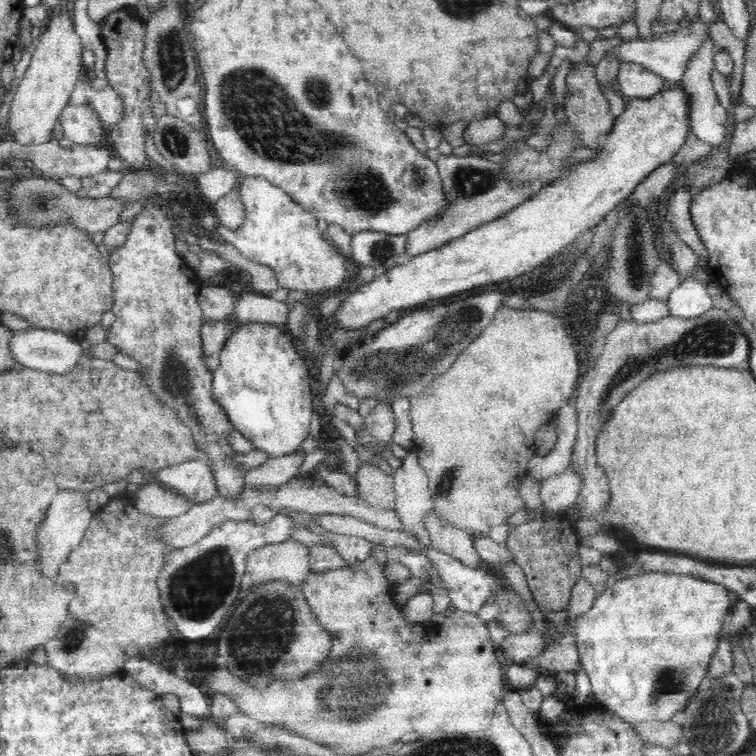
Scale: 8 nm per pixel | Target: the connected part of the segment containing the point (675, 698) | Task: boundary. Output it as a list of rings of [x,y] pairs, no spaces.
[[[652,571],[651,573],[626,576],[618,581],[616,580],[615,583],[612,582],[606,590],[594,598],[590,610],[580,612],[573,623],[574,645],[578,649],[578,664],[580,664],[581,668],[584,669],[584,673],[588,676],[590,691],[594,694],[602,710],[610,712],[626,724],[651,720],[660,720],[660,722],[671,720],[676,710],[682,711],[684,706],[688,704],[688,698],[696,694],[700,682],[704,680],[708,660],[712,658],[712,654],[716,650],[716,642],[718,642],[720,630],[725,626],[724,617],[730,608],[731,604],[728,599],[727,590],[724,590],[722,586],[710,584],[710,582],[702,582],[698,578],[688,578],[688,576],[682,574]]]

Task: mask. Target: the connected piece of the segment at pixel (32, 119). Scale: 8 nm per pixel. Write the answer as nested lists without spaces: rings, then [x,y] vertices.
[[[65,11],[46,22],[41,35],[32,44],[32,57],[8,108],[10,138],[24,146],[40,146],[50,142],[52,130],[64,106],[69,104],[72,90],[82,66],[82,41],[74,31],[73,21]]]

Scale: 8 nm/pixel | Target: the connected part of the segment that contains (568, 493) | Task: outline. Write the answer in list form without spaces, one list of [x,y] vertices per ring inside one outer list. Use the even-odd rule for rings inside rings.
[[[570,469],[563,475],[552,477],[541,484],[540,498],[542,509],[546,512],[554,512],[558,515],[566,515],[566,510],[572,507],[576,494],[578,494],[578,477]]]

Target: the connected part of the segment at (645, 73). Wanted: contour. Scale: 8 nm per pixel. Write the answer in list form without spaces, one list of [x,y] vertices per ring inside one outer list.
[[[619,64],[617,74],[618,93],[625,99],[648,99],[666,88],[666,79],[642,64]]]

